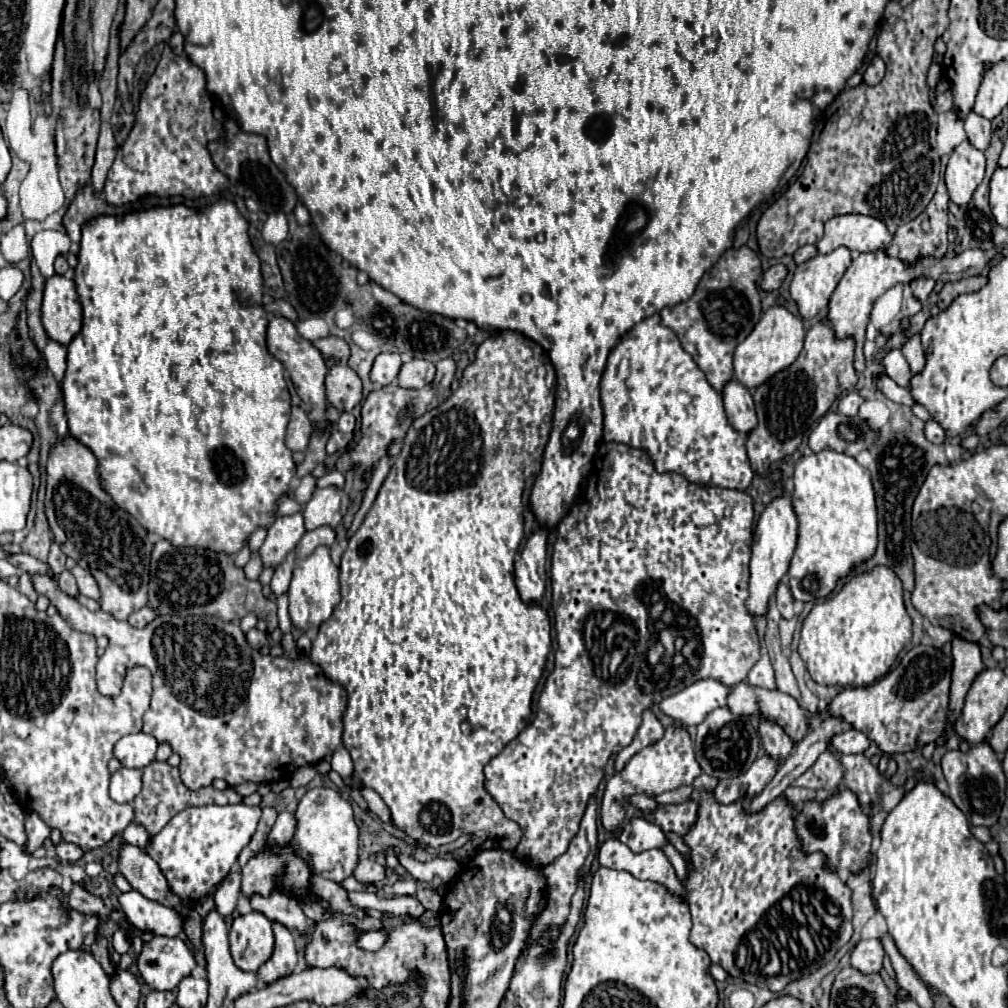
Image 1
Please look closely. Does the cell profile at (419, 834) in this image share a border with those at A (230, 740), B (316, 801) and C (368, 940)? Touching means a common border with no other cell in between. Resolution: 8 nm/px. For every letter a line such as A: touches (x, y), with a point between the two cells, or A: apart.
A: touches (343, 690)
B: apart
C: apart

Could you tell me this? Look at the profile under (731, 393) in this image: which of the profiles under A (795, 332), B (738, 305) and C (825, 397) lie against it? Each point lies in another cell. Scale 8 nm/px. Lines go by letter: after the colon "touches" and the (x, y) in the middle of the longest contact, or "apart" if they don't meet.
A: touches (741, 384)
B: touches (725, 383)
C: touches (755, 412)

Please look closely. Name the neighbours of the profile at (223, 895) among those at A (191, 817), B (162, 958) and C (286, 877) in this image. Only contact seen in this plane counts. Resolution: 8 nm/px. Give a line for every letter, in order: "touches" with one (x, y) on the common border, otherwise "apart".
A: touches (226, 876)
B: apart
C: touches (240, 881)

